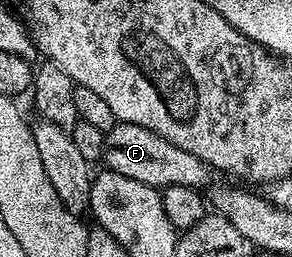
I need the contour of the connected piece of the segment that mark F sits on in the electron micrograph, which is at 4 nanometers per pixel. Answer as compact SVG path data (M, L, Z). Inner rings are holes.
M117 122L106 134L102 164L107 171L122 174L122 178L130 178L134 182L142 182L161 190L170 186L190 186L200 190L209 183L208 165L194 158L190 150L182 150L182 146L174 146L174 142L166 142L166 138L133 124Z

